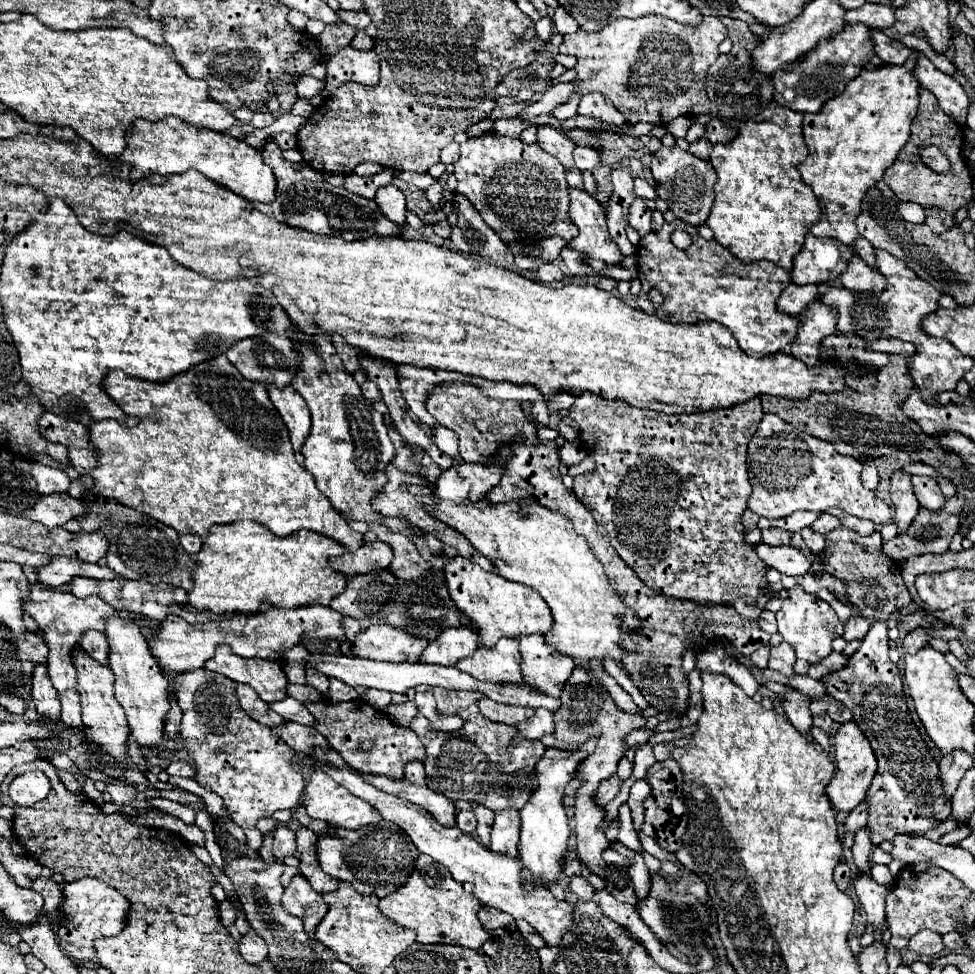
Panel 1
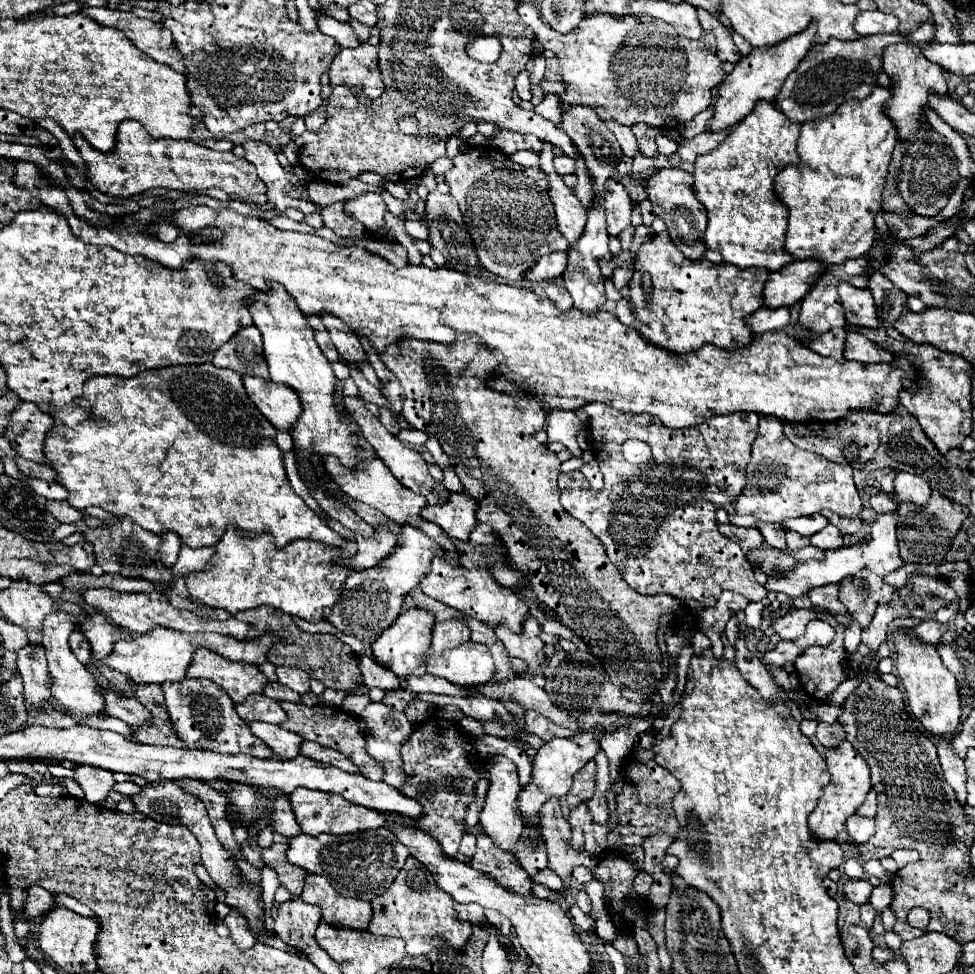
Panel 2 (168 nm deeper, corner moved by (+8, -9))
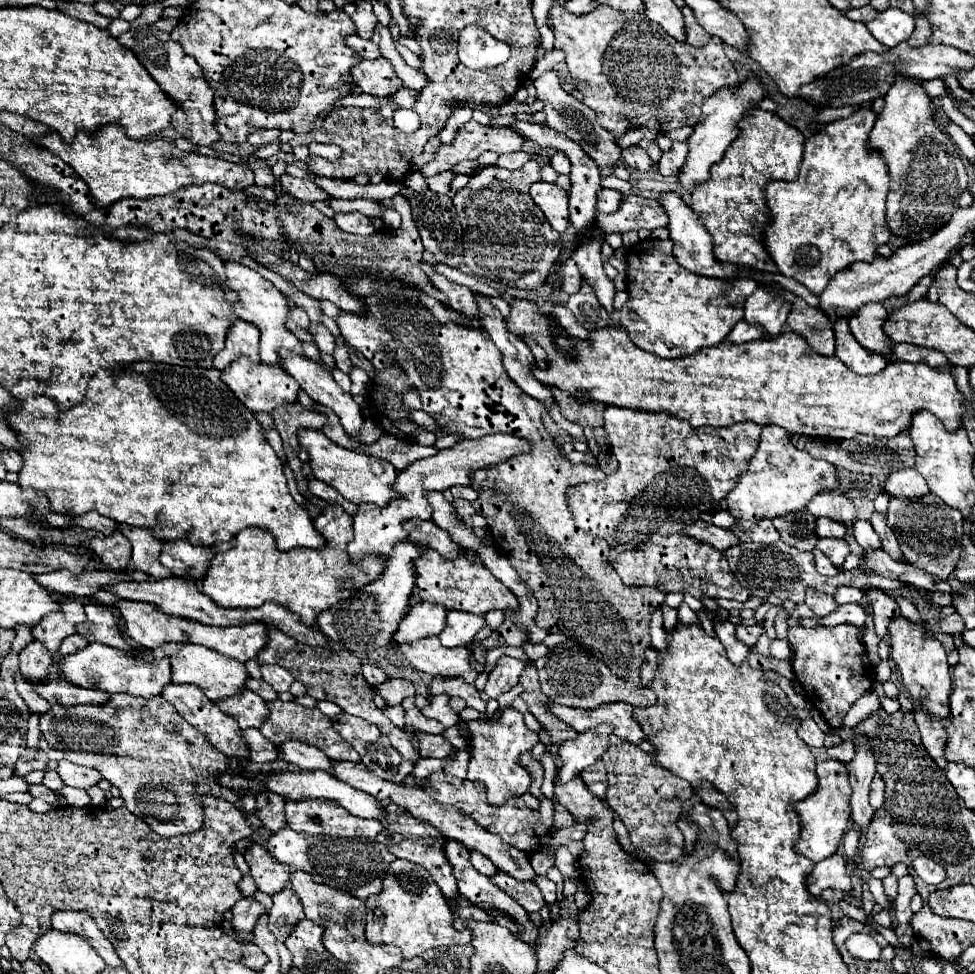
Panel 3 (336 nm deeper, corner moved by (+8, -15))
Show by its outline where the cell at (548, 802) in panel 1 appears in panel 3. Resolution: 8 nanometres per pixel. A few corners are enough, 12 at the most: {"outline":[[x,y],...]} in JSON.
{"outline":[[599,725],[559,745],[563,785],[597,763],[613,727]]}

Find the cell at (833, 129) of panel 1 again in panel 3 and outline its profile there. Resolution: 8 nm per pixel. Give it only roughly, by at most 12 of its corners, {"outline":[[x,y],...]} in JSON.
{"outline":[[861,107],[771,181],[765,247],[815,295],[891,237]]}

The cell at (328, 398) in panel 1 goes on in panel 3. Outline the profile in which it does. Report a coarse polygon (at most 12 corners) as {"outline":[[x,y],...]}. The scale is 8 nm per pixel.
{"outline":[[227,263],[233,311],[259,327],[259,355],[283,363],[279,349],[303,355],[285,323],[287,297],[257,271]]}

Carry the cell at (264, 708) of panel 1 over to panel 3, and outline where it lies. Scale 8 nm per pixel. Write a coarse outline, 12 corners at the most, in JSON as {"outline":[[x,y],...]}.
{"outline":[[285,741],[279,759],[299,769],[331,771],[327,755],[301,741]]}

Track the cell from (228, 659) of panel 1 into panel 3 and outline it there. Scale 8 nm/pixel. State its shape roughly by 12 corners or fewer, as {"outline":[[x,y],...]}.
{"outline":[[189,643],[147,655],[171,657],[171,681],[193,683],[209,699],[241,695],[249,673],[237,659]]}

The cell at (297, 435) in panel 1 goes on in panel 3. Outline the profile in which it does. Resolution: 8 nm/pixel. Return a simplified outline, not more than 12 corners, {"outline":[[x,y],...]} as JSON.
{"outline":[[237,359],[221,379],[253,413],[295,403],[299,383]]}

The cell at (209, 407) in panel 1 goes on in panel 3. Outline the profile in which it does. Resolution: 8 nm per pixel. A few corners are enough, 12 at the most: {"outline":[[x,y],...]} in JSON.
{"outline":[[221,371],[29,397],[21,487],[197,547],[323,549]]}

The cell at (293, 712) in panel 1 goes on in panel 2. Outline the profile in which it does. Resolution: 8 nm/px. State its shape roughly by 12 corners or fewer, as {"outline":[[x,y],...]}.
{"outline":[[253,693],[235,711],[245,723],[279,725],[287,719],[277,701]]}

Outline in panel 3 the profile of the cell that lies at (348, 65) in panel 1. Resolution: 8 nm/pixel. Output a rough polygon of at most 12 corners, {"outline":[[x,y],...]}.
{"outline":[[383,57],[351,67],[351,79],[373,97],[403,85]]}

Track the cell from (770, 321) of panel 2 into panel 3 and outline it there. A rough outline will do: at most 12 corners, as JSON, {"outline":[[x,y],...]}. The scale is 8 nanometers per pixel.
{"outline":[[739,321],[729,333],[731,343],[765,339],[765,329]]}

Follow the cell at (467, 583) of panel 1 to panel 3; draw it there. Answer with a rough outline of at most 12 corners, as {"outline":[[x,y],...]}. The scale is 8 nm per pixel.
{"outline":[[437,551],[417,559],[421,599],[485,615],[517,597],[485,565]]}

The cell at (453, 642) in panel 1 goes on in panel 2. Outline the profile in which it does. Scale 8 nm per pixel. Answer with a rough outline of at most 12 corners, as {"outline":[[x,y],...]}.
{"outline":[[463,619],[433,627],[433,651],[467,643],[471,631]]}

